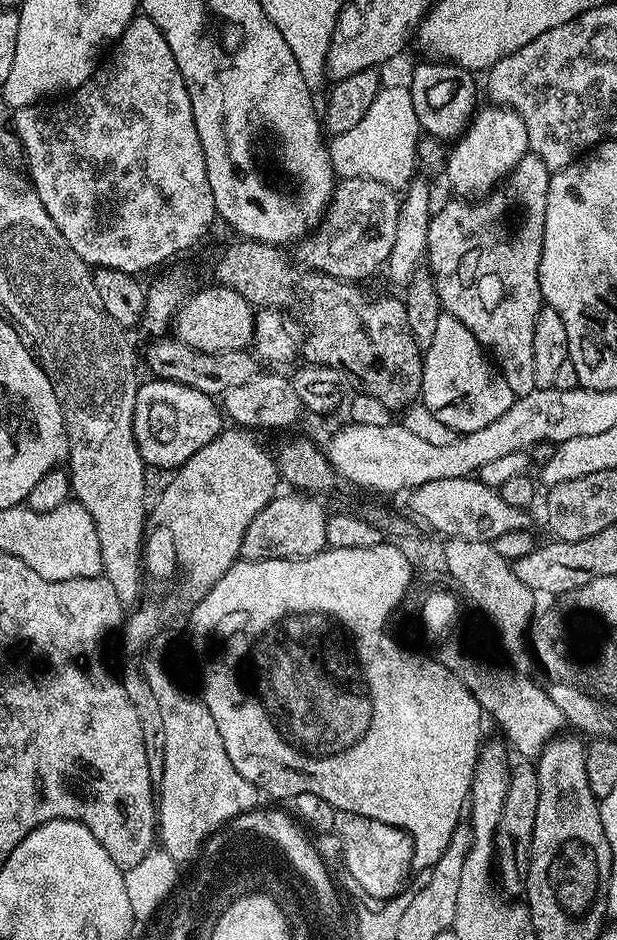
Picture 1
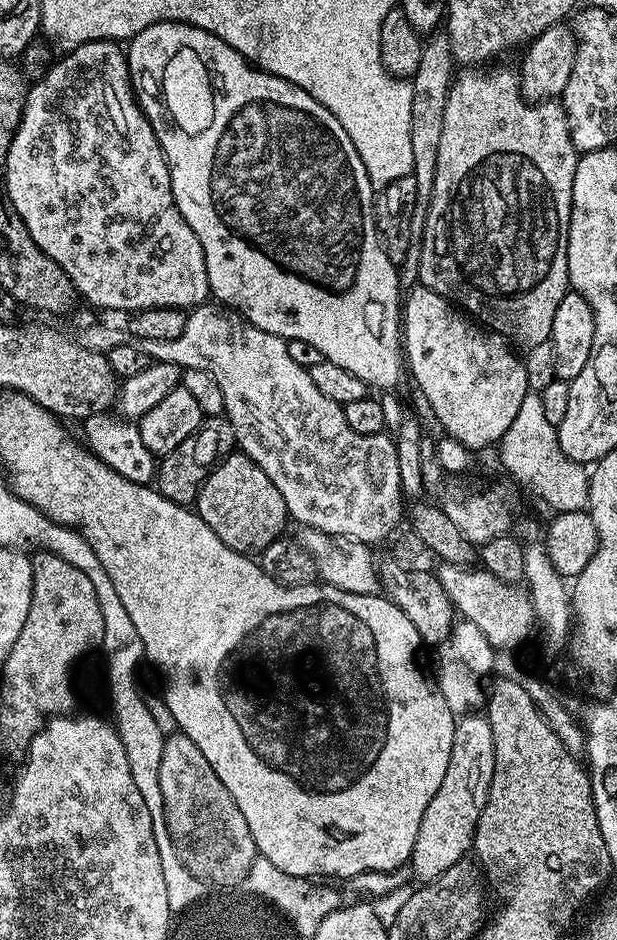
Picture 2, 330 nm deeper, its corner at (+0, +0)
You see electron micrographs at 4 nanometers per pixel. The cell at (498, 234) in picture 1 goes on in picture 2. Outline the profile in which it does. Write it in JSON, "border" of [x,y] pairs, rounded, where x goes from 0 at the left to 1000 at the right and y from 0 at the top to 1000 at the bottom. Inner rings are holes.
{"border":[[[759,70],[734,84],[718,122],[716,147],[712,148],[708,181],[690,228],[687,251],[682,253],[682,281],[679,301],[707,310],[733,323],[744,326],[760,337],[770,338],[786,350],[815,357],[838,371],[854,372],[891,362],[898,347],[898,333],[904,321],[924,310],[921,300],[921,241],[927,227],[930,181],[937,163],[924,147],[921,128],[914,123],[912,110],[900,105],[857,109],[843,98],[843,82],[823,72],[780,74]]]}

